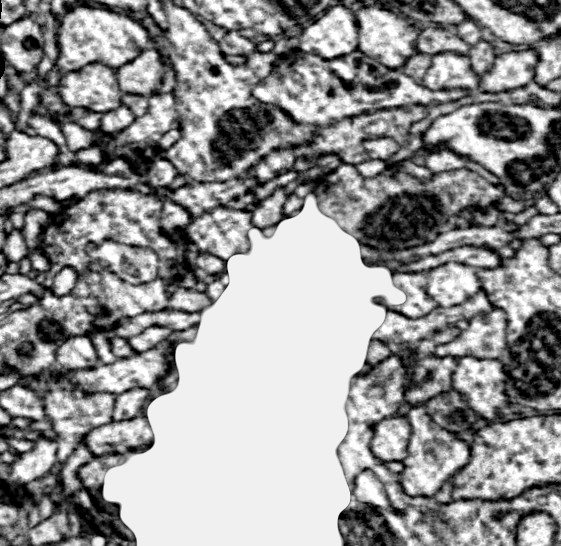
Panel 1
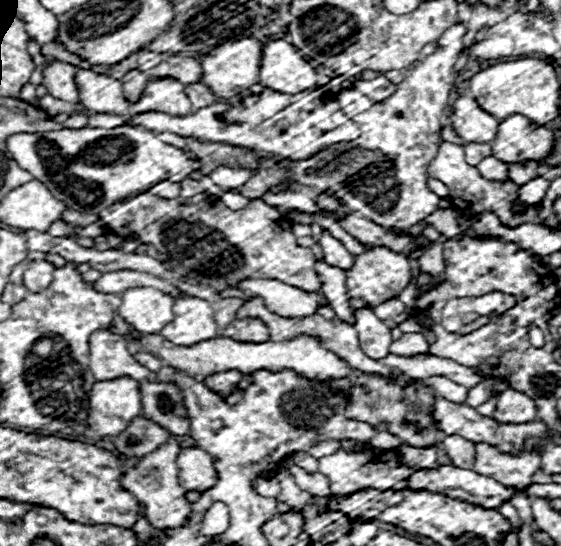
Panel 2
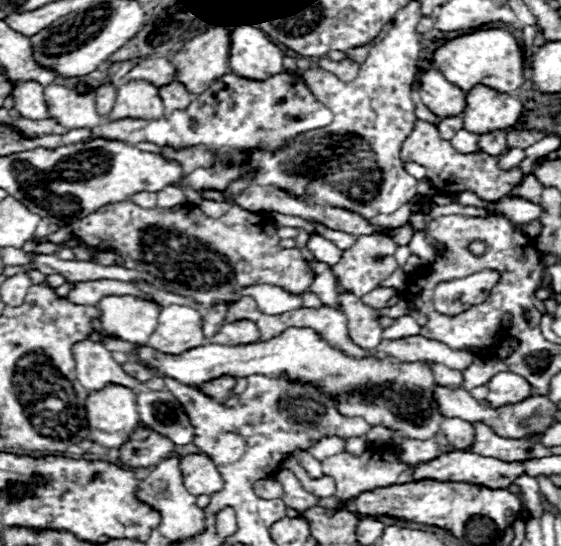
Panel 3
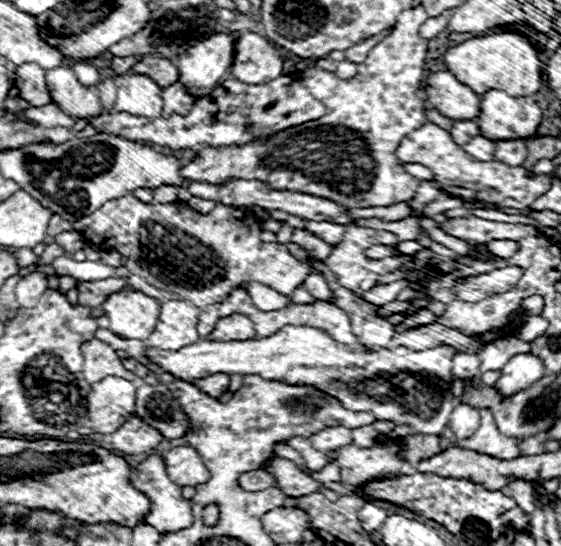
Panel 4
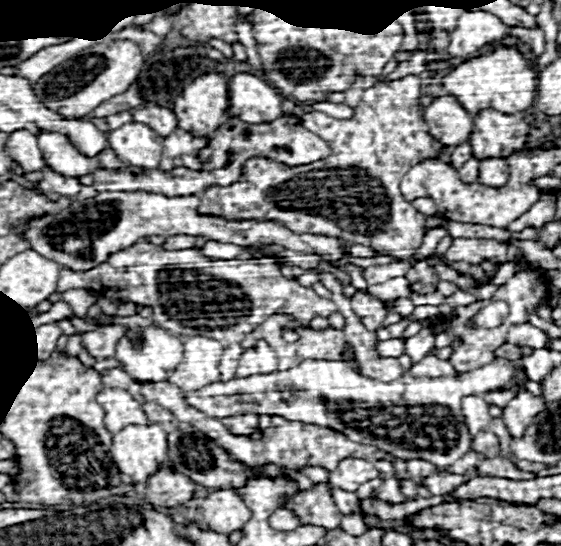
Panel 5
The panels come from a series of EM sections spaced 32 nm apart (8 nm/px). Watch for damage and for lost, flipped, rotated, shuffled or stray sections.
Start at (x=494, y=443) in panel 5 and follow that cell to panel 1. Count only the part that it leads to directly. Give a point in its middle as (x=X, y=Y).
(x=127, y=405)

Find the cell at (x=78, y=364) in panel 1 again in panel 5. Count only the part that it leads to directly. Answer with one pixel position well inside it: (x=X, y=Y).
(x=520, y=412)

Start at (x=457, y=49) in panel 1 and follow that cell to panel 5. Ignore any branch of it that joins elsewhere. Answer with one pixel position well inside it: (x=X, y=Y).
(x=160, y=118)

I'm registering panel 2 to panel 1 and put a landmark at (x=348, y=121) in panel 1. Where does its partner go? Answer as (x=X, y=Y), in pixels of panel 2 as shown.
(x=262, y=156)

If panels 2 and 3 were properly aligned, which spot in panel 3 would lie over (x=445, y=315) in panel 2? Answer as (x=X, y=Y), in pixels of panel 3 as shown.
(x=433, y=297)

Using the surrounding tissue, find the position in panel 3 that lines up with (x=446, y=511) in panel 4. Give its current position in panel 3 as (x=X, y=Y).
(x=448, y=514)

